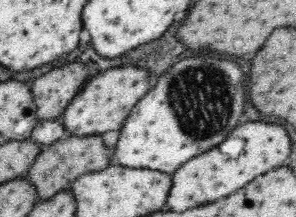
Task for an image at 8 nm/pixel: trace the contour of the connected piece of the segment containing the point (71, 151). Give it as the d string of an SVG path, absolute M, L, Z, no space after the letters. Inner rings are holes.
M98 134L82 135L82 137L67 135L44 147L24 176L35 185L40 200L46 200L69 187L71 182L84 173L106 169L110 165L108 157L110 157L110 147L102 141L102 137L98 137Z

